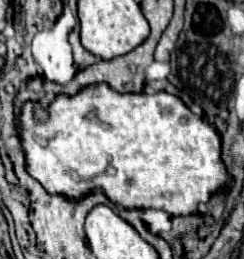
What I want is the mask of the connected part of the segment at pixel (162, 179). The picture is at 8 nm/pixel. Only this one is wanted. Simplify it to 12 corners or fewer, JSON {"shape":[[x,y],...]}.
{"shape":[[92,84],[16,118],[52,196],[188,216],[228,172],[180,98]]}

